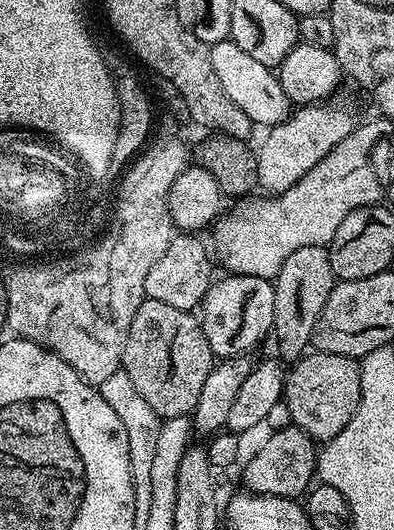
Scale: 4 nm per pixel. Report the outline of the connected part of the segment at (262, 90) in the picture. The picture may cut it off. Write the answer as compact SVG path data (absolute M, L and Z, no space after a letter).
M228 38L210 45L213 74L217 74L217 82L221 82L221 90L229 94L229 102L237 106L251 119L252 125L272 126L283 123L293 111L293 103L282 89L278 75L272 69L261 66L250 54L245 54L241 46L237 46Z

